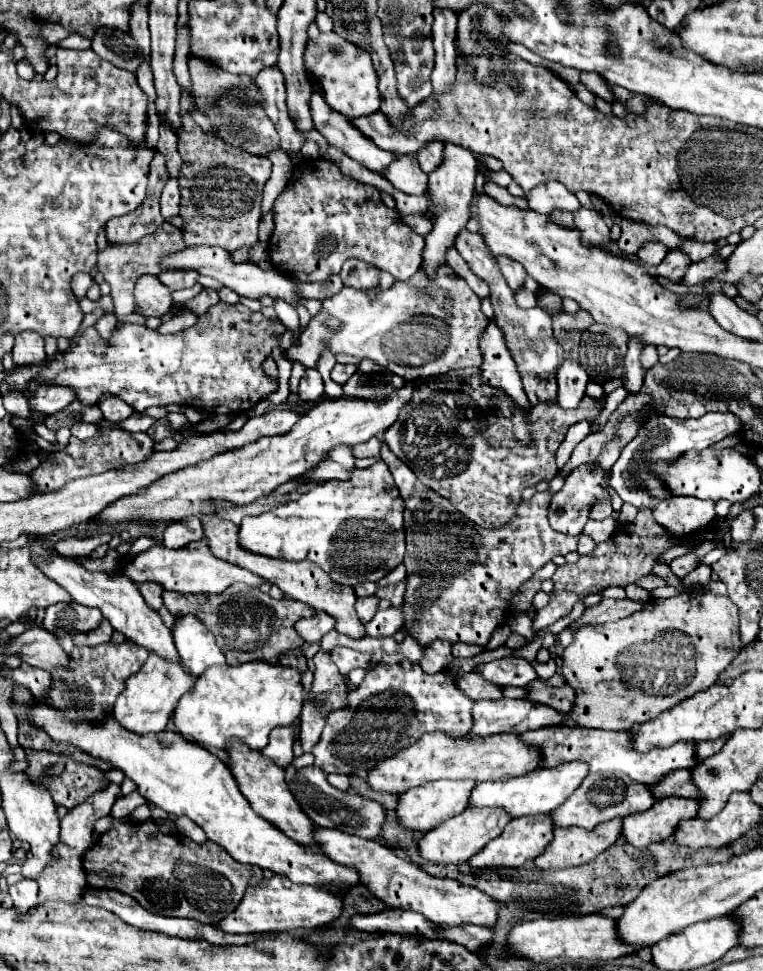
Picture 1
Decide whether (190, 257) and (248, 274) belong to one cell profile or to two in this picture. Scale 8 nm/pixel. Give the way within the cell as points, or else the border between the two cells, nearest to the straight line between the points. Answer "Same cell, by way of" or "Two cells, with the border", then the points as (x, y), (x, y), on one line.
Same cell, by way of (219, 264)

